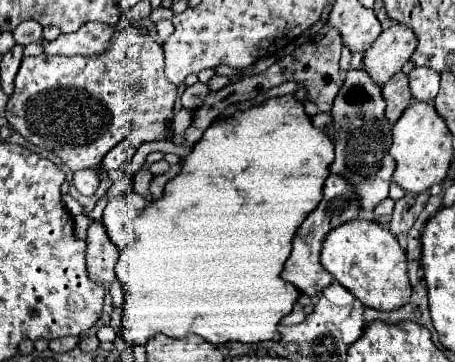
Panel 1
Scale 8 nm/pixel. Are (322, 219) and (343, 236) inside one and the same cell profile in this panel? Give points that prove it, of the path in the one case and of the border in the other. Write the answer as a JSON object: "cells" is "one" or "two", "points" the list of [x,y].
{"cells":"two","points":[[329,273],[324,269],[321,262],[322,247],[328,233],[331,233],[336,227],[344,226],[346,223],[355,221],[362,216]]}

